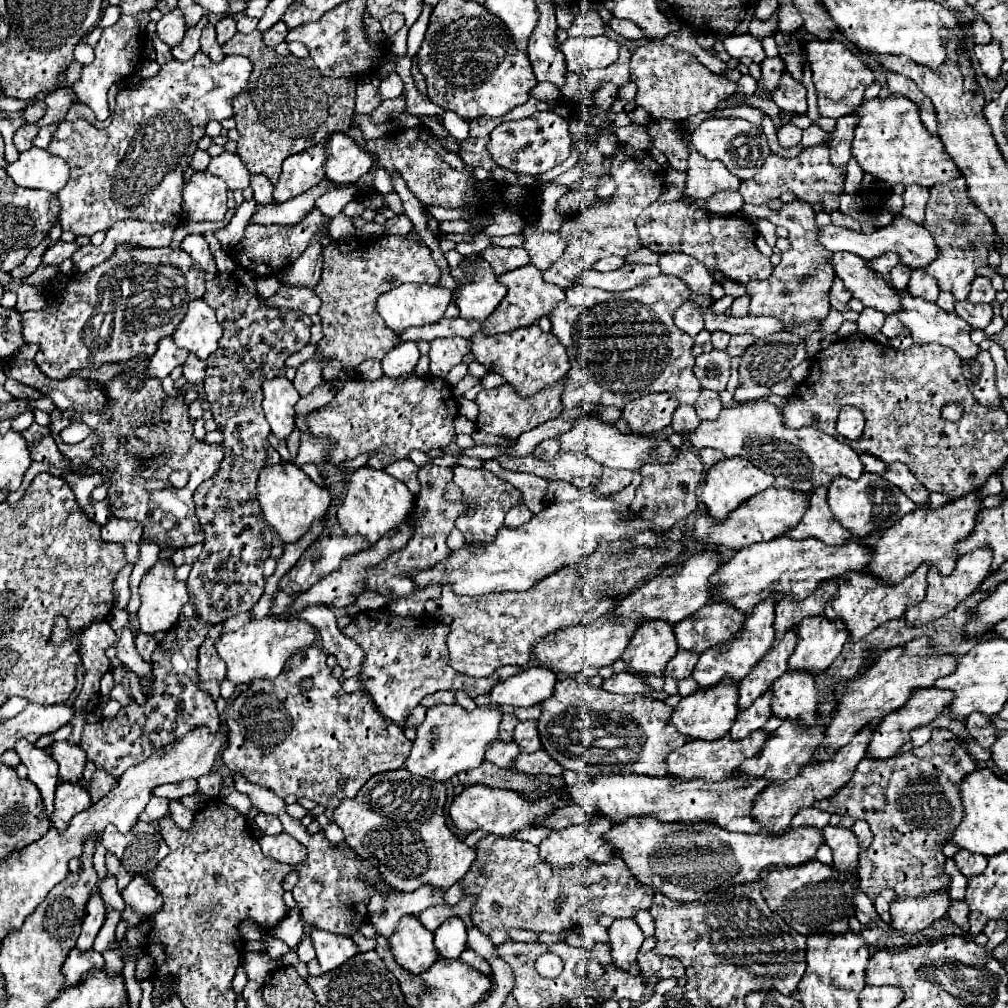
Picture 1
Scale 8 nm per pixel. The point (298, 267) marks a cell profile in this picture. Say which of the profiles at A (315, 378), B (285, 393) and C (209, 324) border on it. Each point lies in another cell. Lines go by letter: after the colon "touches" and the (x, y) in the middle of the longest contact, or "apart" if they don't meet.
A: touches (322, 267)
B: apart
C: apart

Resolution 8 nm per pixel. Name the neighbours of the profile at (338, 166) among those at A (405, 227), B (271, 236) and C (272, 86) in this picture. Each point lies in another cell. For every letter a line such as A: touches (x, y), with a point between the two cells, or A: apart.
A: apart
B: apart
C: touches (333, 133)

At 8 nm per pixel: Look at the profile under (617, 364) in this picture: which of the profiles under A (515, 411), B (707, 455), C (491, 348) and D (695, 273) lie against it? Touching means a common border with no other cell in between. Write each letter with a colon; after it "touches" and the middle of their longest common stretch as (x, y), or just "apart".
A: touches (561, 393)
B: apart
C: touches (565, 350)
D: touches (677, 278)

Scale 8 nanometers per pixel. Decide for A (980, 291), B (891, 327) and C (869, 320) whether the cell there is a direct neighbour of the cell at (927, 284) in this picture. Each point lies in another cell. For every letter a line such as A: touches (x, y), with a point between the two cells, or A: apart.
A: apart
B: apart
C: apart

